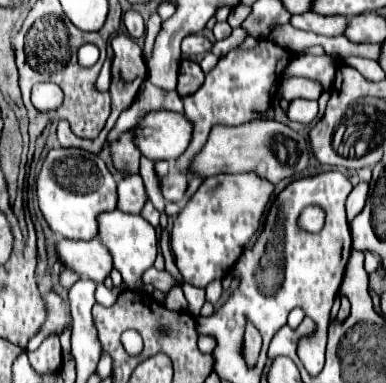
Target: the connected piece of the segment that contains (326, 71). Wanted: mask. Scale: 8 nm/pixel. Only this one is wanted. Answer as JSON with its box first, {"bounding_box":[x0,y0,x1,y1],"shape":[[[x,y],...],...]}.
{"bounding_box":[284,55,336,113],"shape":[[[304,55],[304,57],[292,59],[292,63],[288,65],[284,75],[300,75],[300,77],[310,77],[312,81],[318,81],[322,85],[322,95],[318,99],[318,107],[324,113],[328,97],[330,97],[330,87],[334,81],[334,69],[336,69],[336,63],[330,55],[324,55],[324,57]]]}

